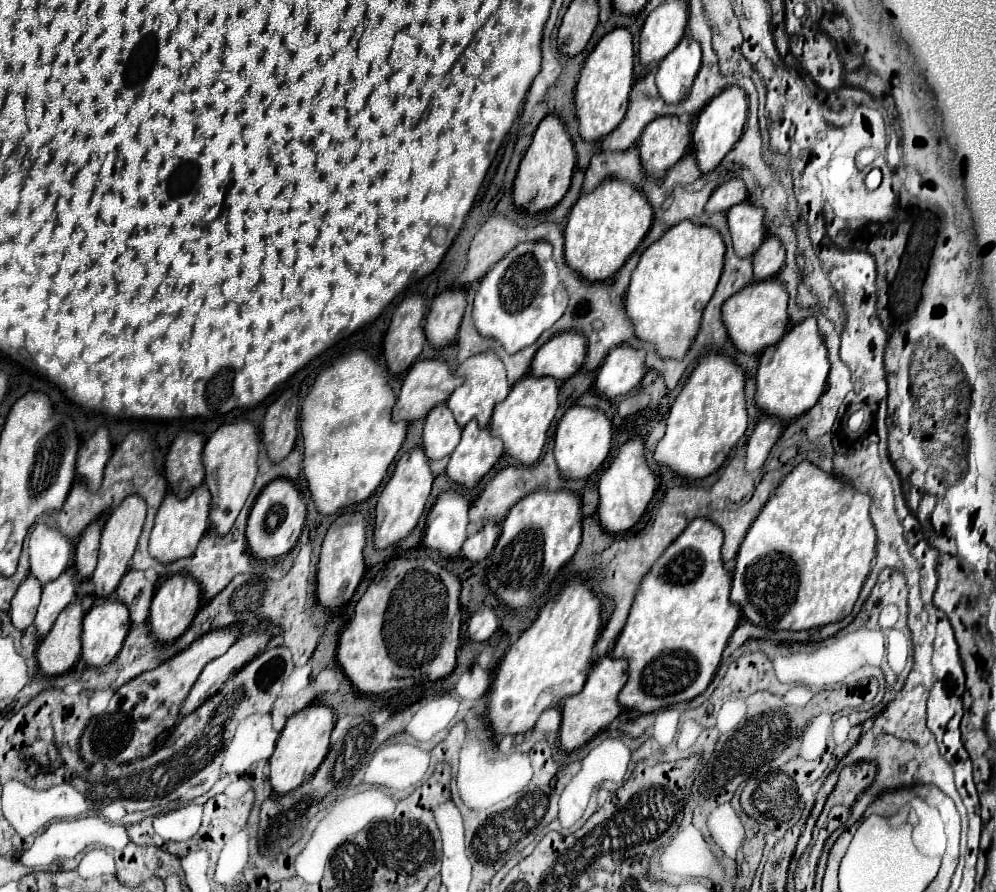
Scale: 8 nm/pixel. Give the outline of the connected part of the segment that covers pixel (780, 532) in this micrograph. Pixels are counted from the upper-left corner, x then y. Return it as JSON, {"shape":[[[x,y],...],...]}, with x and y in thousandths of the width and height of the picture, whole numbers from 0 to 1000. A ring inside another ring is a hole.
{"shape":[[[810,516],[796,525],[770,561],[742,614],[734,673],[744,679],[746,691],[760,702],[778,706],[812,706],[852,691],[879,623],[881,603],[872,581],[872,565],[870,554],[860,552],[852,540],[826,529]]]}

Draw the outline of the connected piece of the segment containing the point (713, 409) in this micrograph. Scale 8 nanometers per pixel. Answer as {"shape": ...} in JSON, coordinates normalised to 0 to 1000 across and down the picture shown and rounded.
{"shape":[[[712,395],[710,399],[706,399],[702,408],[698,410],[698,415],[694,417],[694,422],[690,424],[676,455],[672,457],[670,484],[662,493],[656,513],[662,520],[672,522],[674,527],[678,527],[682,534],[688,534],[688,536],[708,536],[714,529],[718,529],[728,518],[734,502],[750,482],[750,457],[748,457],[746,435],[748,435],[748,417],[742,408],[738,408],[732,399],[718,397],[718,395]]]}

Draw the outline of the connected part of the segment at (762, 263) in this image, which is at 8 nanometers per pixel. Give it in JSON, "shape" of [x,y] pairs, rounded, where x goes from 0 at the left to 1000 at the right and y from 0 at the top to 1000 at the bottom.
{"shape":[[[780,265],[768,267],[764,278],[756,285],[756,303],[758,314],[770,314],[778,309],[788,294],[788,278]]]}

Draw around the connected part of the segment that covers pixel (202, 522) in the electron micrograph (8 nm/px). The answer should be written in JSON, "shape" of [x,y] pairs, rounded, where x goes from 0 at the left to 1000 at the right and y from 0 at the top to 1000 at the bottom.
{"shape":[[[206,543],[194,547],[188,558],[180,558],[178,554],[168,554],[162,563],[162,570],[156,578],[156,590],[150,603],[150,619],[156,623],[160,630],[174,630],[180,626],[188,626],[196,619],[198,608],[210,592],[210,565],[212,556]]]}

